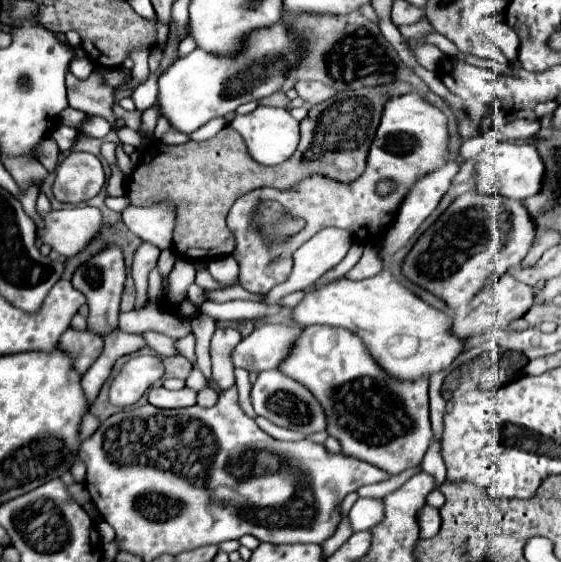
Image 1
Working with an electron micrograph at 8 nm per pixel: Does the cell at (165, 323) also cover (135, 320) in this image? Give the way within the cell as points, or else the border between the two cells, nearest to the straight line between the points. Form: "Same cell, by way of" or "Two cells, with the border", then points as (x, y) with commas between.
Same cell, by way of (150, 322)

